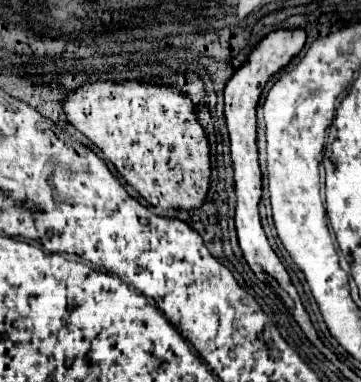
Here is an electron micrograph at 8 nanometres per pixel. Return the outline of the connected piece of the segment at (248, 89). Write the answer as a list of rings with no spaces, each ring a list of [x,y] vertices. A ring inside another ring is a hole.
[[[280,28],[270,32],[268,36],[264,36],[258,46],[250,52],[248,62],[244,66],[240,66],[234,76],[230,78],[230,82],[226,84],[224,90],[224,114],[226,114],[226,124],[230,130],[230,148],[232,148],[232,162],[234,162],[234,180],[236,180],[236,194],[238,194],[238,204],[236,204],[236,232],[238,232],[238,240],[240,240],[240,248],[244,252],[244,258],[248,262],[248,266],[252,268],[252,272],[258,276],[258,280],[270,284],[276,282],[282,290],[288,292],[288,296],[294,300],[294,310],[292,316],[298,322],[298,326],[302,328],[302,332],[306,334],[306,338],[330,360],[336,362],[336,356],[320,342],[308,312],[304,310],[300,296],[284,268],[284,264],[280,262],[280,258],[274,254],[272,246],[268,244],[268,238],[264,234],[264,228],[260,224],[260,216],[258,216],[258,202],[260,202],[260,194],[262,194],[262,172],[258,166],[258,146],[256,146],[256,106],[260,100],[260,94],[266,86],[266,82],[280,70],[284,68],[304,46],[306,42],[306,32],[304,30],[288,30],[288,28]]]

